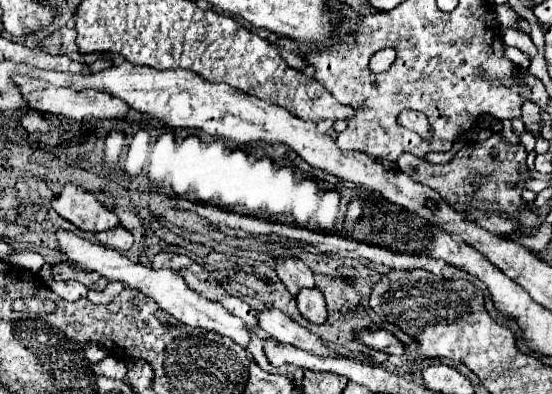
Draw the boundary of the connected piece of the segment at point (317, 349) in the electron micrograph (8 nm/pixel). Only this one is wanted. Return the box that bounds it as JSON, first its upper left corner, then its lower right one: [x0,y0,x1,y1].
[258,309,336,355]

